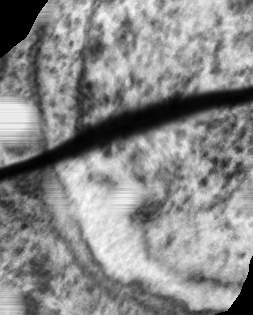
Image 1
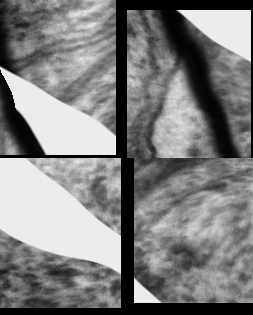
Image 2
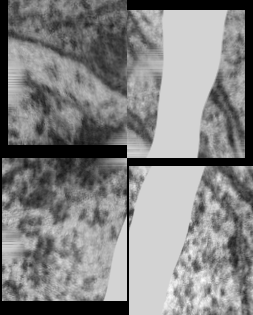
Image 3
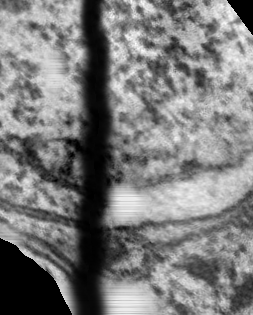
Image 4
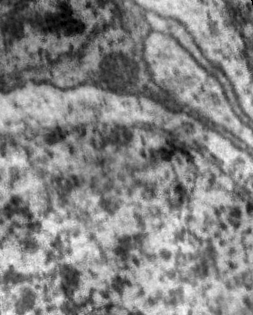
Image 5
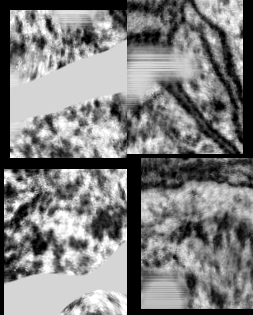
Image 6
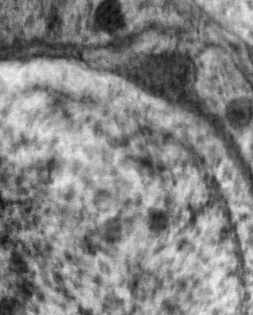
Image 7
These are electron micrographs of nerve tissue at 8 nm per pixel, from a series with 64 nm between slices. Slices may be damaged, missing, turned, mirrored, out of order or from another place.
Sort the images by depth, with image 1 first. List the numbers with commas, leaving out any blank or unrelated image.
1, 4, 7, 6, 5, 2, 3

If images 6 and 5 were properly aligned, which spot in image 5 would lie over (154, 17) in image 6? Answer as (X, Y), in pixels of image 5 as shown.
(130, 35)

